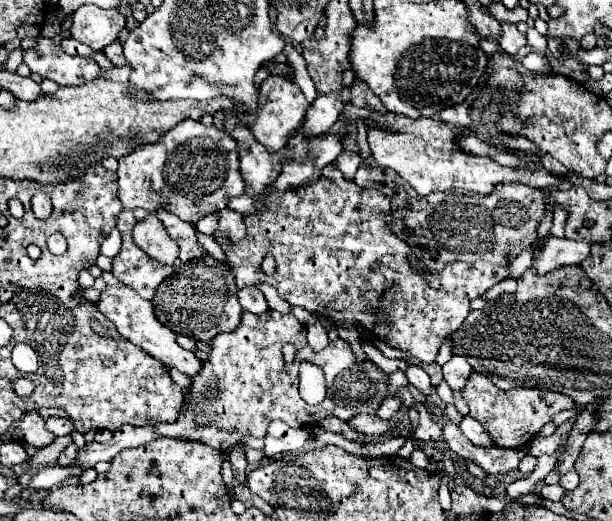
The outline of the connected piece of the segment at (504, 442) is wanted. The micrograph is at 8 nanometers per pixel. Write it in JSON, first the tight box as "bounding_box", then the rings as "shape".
{"bounding_box":[461,371,575,447],"shape":[[[471,371],[461,395],[469,405],[469,415],[485,427],[497,447],[525,447],[535,435],[541,433],[545,423],[553,421],[553,415],[575,407],[575,401],[569,399],[569,395],[555,393],[549,389],[501,391],[487,375],[479,371]]]}

